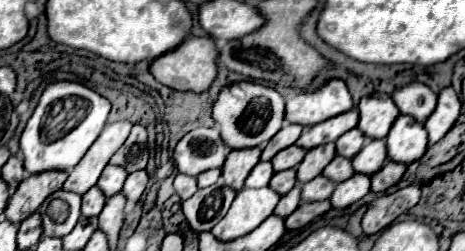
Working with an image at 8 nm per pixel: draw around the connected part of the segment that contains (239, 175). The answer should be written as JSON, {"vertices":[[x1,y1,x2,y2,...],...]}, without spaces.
{"vertices":[[250,147,250,149,232,149,230,155,226,157,222,177,228,187,234,187,240,191,244,187,246,177,250,175,252,167,260,163,262,157,262,147]]}

